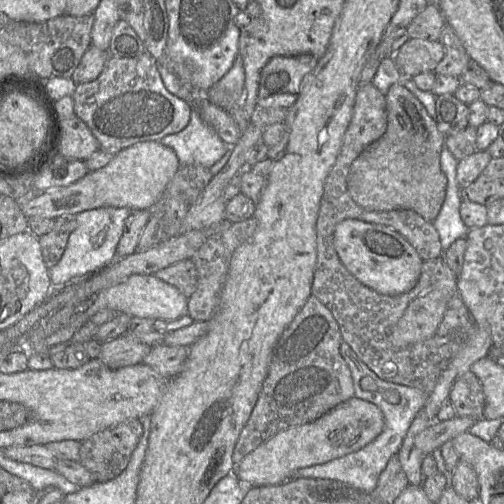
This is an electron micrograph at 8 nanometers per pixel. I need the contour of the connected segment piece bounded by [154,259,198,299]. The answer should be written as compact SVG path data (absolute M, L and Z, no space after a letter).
M184 259L154 274L157 278L176 287L187 299L196 291L198 273L191 259Z

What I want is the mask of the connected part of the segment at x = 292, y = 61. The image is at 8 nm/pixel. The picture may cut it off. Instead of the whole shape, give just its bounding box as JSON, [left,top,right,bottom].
[257,54,317,110]

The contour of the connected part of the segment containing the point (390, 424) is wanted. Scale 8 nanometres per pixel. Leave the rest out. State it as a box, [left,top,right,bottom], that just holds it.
[291,340,429,492]

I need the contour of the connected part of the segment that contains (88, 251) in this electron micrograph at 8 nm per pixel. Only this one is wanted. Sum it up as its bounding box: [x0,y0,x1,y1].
[49,207,131,294]

